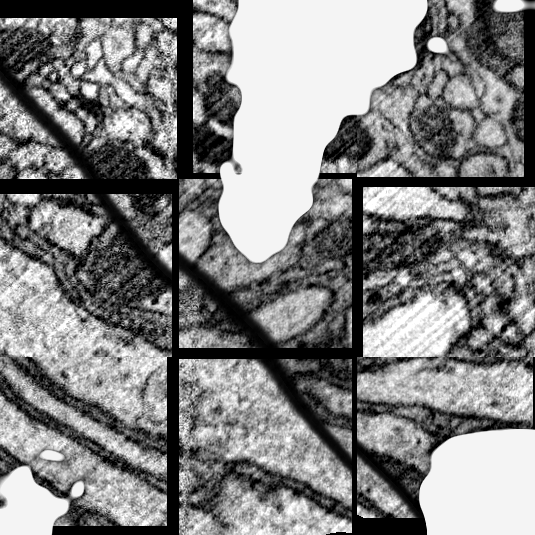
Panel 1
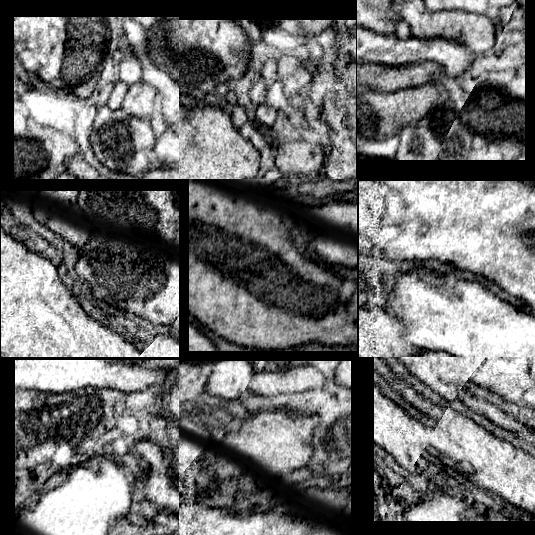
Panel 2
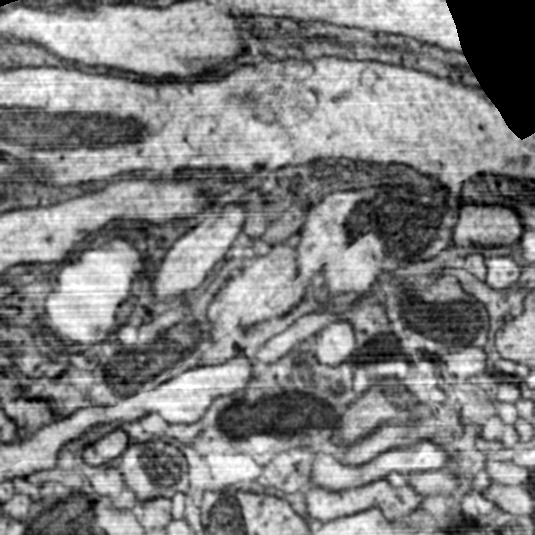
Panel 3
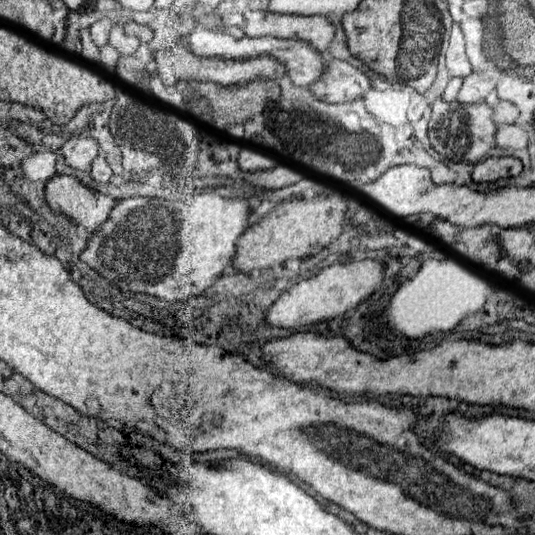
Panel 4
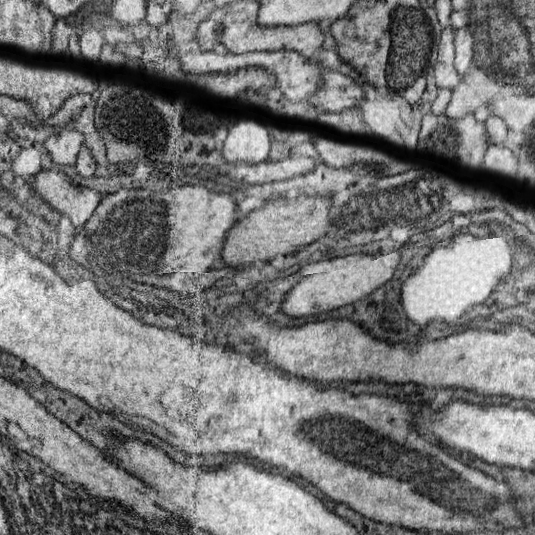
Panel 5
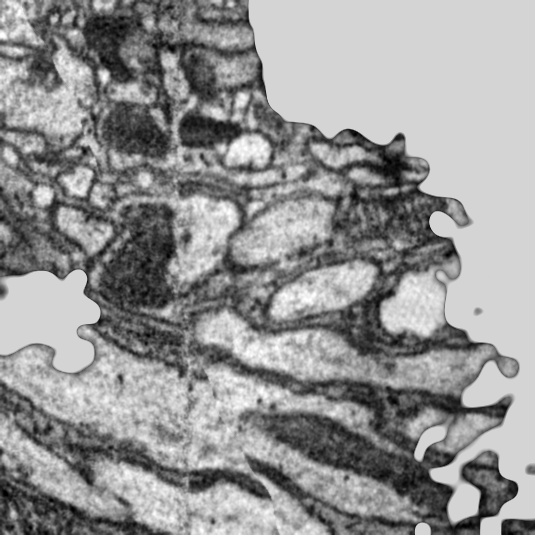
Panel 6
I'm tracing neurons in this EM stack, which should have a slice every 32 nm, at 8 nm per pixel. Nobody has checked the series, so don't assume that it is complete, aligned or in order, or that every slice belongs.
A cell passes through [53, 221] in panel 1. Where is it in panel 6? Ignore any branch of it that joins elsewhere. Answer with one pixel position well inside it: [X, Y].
[93, 235]

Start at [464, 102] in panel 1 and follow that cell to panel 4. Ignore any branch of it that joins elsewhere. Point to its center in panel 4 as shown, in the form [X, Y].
[476, 87]

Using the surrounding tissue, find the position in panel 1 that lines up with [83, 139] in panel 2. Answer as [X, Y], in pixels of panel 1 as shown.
[405, 125]

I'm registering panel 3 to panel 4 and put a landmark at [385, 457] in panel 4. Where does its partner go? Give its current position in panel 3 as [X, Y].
[74, 134]

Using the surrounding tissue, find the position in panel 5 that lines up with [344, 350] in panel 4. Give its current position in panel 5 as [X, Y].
[355, 339]

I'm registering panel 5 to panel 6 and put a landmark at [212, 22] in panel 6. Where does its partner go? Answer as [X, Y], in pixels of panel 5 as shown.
[196, 70]

